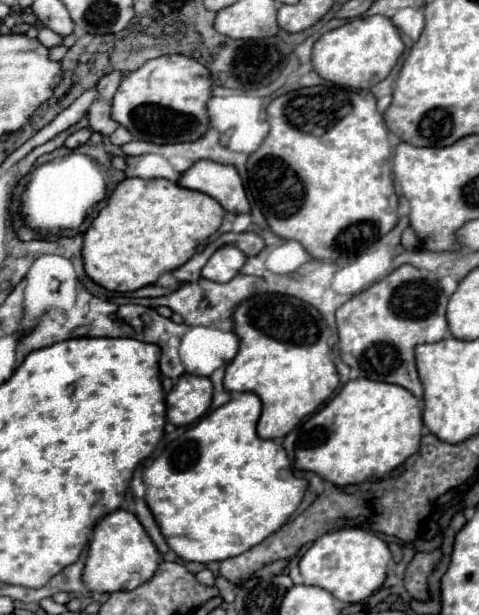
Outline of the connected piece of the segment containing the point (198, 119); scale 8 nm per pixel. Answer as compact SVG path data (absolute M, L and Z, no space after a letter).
M163 55L123 77L113 95L111 117L141 141L153 141L157 145L195 141L209 129L205 111L209 97L211 77L207 67L185 55Z

